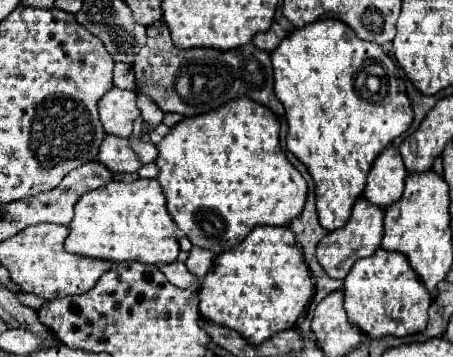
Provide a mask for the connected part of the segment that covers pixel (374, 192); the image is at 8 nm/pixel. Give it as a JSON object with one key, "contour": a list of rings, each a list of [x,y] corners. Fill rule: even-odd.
{"contour":[[[389,145],[373,163],[363,197],[377,207],[389,207],[403,195],[407,169],[399,151]]]}

